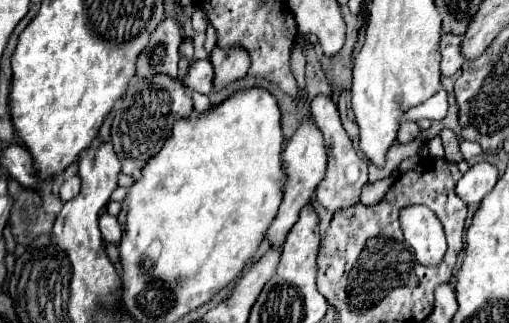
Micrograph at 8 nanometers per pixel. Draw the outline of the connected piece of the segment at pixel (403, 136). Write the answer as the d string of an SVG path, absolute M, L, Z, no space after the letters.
M403 123L401 125L401 129L399 129L399 137L397 137L397 141L399 143L409 143L409 141L413 141L417 135L419 135L419 125L417 123Z

